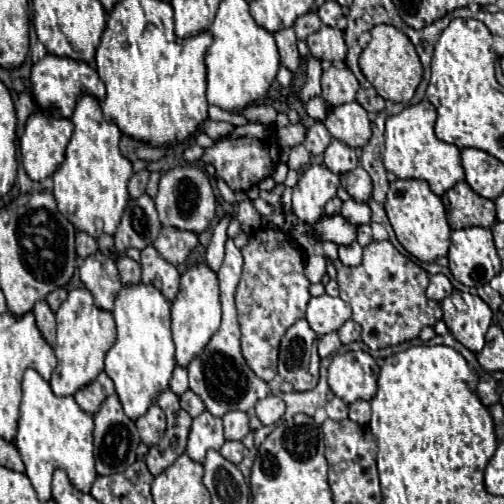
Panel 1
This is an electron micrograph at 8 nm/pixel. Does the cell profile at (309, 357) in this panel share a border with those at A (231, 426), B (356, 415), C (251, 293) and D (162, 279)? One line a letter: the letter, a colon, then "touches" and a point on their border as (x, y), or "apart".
A: apart
B: apart
C: touches (279, 345)
D: apart

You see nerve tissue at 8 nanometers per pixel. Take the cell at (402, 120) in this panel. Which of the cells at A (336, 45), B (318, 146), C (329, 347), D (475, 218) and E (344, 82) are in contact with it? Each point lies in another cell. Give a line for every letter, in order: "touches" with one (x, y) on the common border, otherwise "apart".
A: apart
B: apart
C: apart
D: touches (453, 185)
E: apart

